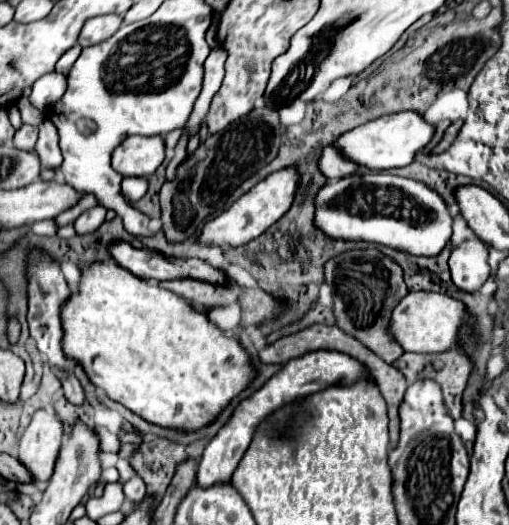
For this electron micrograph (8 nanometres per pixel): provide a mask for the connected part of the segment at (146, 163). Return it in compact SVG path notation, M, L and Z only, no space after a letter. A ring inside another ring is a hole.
M130 136L112 154L112 168L122 176L152 176L162 162L162 136Z

